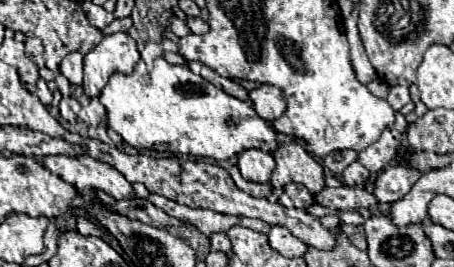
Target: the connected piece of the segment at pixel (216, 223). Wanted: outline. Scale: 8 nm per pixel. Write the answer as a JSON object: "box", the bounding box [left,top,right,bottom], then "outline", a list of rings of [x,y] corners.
{"box":[148,194,270,234],"outline":[[[150,194],[148,200],[156,206],[156,208],[162,208],[166,214],[174,216],[174,218],[180,218],[192,226],[196,226],[200,232],[204,234],[214,234],[214,232],[228,232],[234,224],[242,224],[242,226],[248,226],[252,230],[258,230],[258,232],[268,232],[270,230],[270,224],[262,222],[262,220],[254,220],[254,218],[236,218],[236,216],[226,216],[226,214],[216,214],[216,212],[210,212],[210,210],[192,210],[188,206],[182,206],[174,200],[168,200],[160,194]]]}

